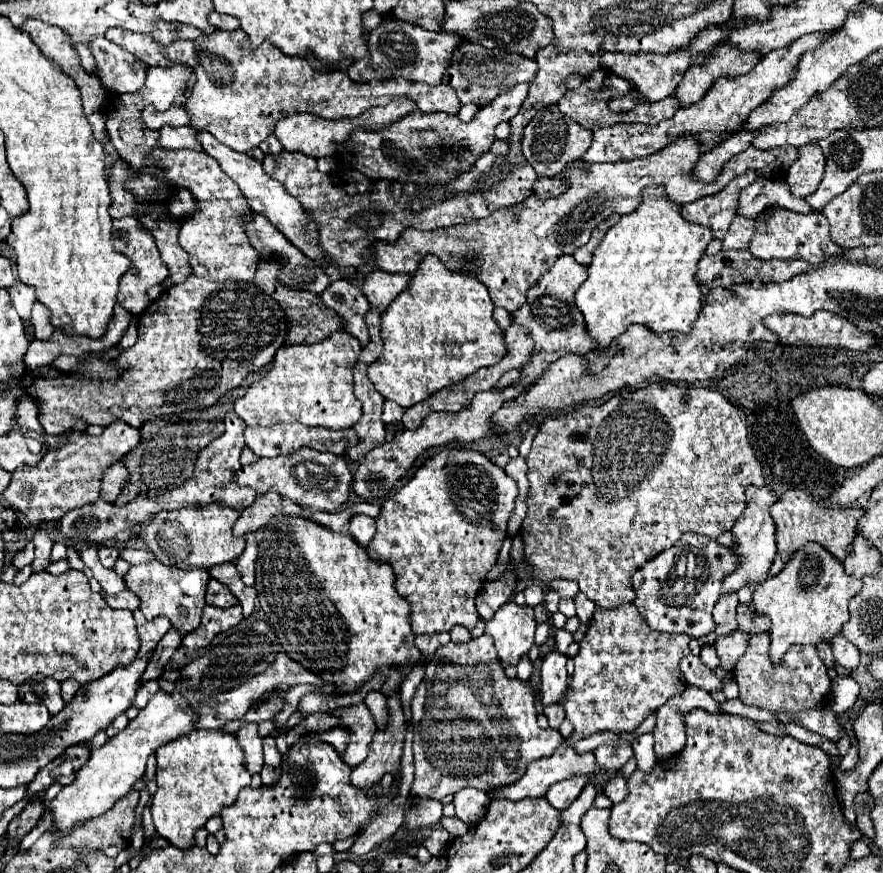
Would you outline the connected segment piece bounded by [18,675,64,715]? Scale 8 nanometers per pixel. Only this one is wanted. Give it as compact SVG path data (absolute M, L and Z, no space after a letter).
M34 675L34 681L26 681L26 685L18 687L18 695L22 701L28 703L44 703L52 715L56 715L64 701L60 697L60 683L56 683L52 677Z

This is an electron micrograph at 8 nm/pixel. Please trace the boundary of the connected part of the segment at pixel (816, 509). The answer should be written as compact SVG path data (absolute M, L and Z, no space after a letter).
M788 489L772 507L770 507L770 515L776 523L776 559L770 567L770 575L776 575L792 557L794 551L798 551L802 545L806 545L808 541L816 541L820 545L824 545L834 557L838 557L840 561L844 561L844 557L848 555L850 547L852 547L852 539L856 535L856 525L858 519L862 517L864 509L842 509L842 507L834 507L834 509L826 509L824 505L818 505L818 499L812 493L800 491L800 489Z

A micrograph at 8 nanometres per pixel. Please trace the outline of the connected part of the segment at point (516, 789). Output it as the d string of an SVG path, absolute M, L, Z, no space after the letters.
M560 745L554 755L542 757L538 761L532 761L524 773L522 779L518 779L514 785L504 785L502 789L492 789L488 797L494 799L510 799L520 801L524 797L542 797L546 795L548 787L556 781L568 779L574 773L586 773L592 775L596 769L594 753L582 753L578 755L572 747Z

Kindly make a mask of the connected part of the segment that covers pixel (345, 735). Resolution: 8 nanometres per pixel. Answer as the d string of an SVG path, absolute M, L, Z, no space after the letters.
M340 725L322 733L322 741L330 741L330 745L334 745L338 749L338 753L344 753L346 751L346 741L348 739L350 739L348 729L342 729Z

